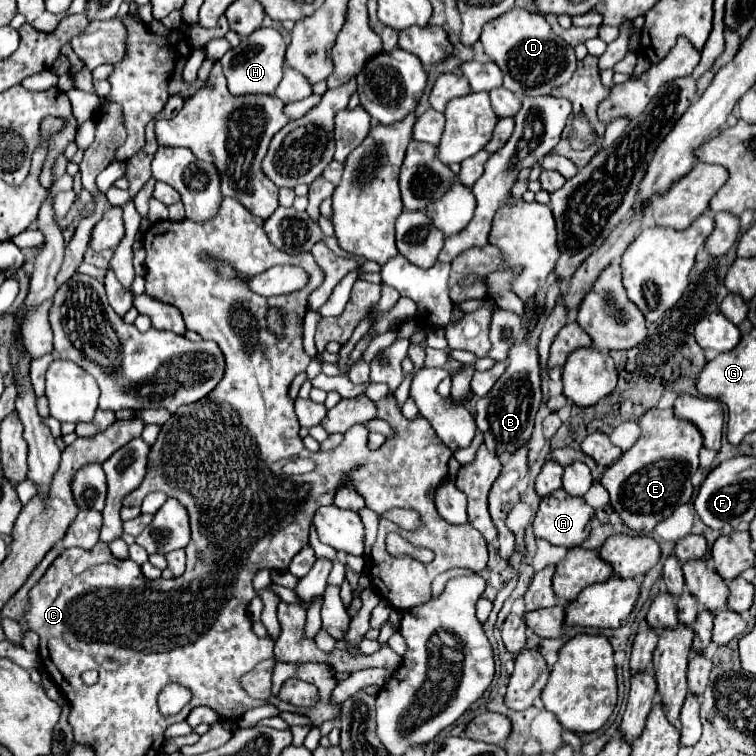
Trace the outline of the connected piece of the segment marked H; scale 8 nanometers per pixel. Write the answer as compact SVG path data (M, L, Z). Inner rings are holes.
M257 28L253 34L241 38L237 48L231 48L219 62L223 66L223 74L227 78L227 88L233 96L247 94L273 94L283 78L285 66L285 42L281 34L273 28Z

